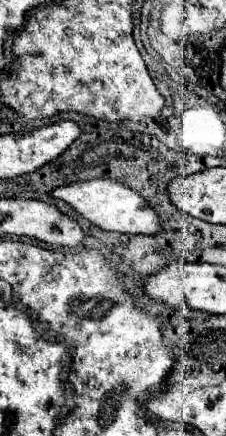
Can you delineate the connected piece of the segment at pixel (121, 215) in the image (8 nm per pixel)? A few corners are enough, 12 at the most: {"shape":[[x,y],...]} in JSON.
{"shape":[[118,180],[52,190],[94,226],[160,234],[156,210]]}

